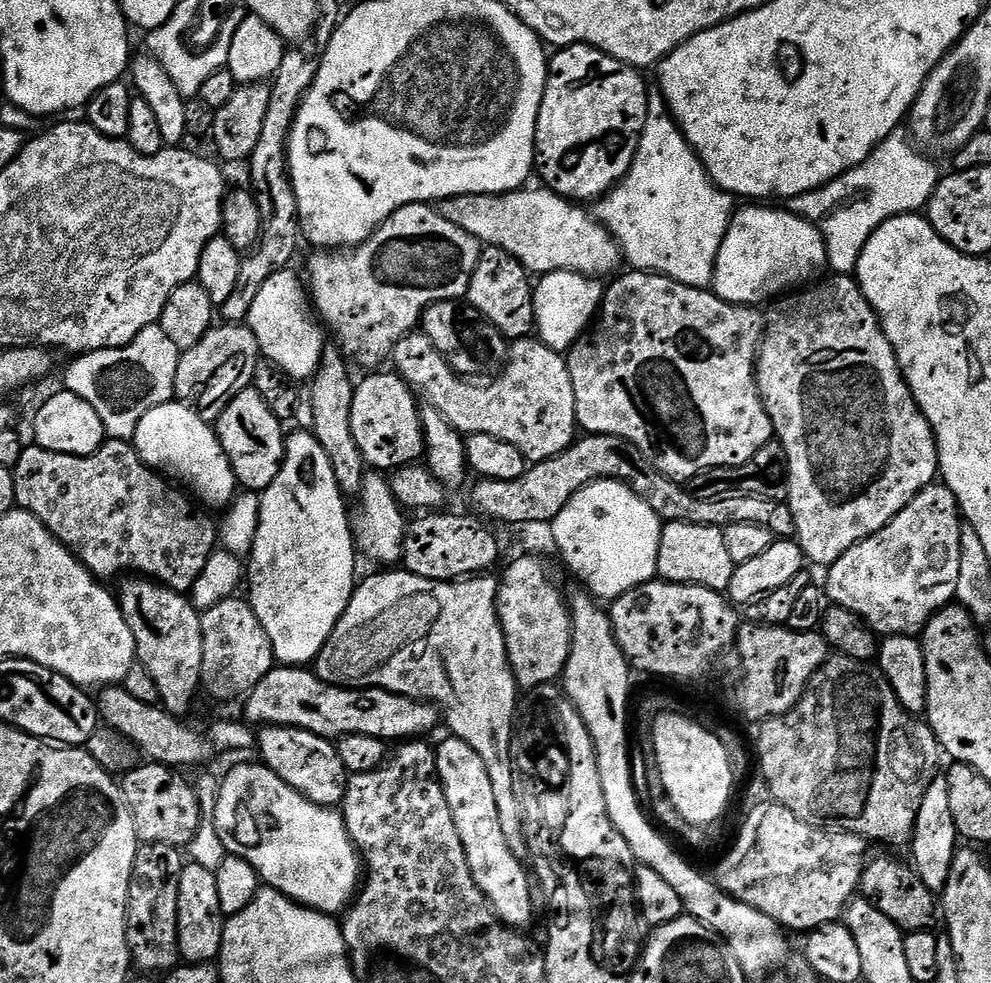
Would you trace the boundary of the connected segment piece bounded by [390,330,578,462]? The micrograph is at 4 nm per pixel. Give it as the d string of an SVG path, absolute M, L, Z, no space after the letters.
M413 330L402 337L394 346L390 360L391 363L396 363L395 371L408 383L413 393L421 397L424 395L428 399L427 403L438 410L442 418L446 418L446 422L450 422L450 426L454 426L457 432L468 436L490 434L494 438L502 438L502 442L510 442L510 446L517 448L524 455L525 461L554 458L575 444L578 439L574 386L570 382L568 361L561 353L546 346L538 338L515 341L508 354L508 363L495 379L485 383L488 384L485 388L480 385L483 383L459 376L423 330Z

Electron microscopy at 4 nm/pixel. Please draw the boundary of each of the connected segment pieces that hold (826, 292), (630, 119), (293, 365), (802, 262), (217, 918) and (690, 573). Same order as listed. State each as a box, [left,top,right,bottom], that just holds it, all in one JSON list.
[[756,274,940,566],[536,44,649,202],[246,270,326,382],[711,207,828,306],[178,862,224,964],[656,522,734,593]]

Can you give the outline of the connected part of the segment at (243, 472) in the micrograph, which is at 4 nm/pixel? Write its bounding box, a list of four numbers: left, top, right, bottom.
[214,387,286,494]

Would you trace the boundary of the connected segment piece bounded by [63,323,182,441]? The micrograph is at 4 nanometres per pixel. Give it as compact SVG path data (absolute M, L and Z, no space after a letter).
M159 323L150 325L124 348L103 348L97 352L77 355L64 372L63 387L78 394L102 418L105 433L113 440L131 441L138 422L154 410L154 406L169 403L176 395L176 375L182 352L166 338Z

